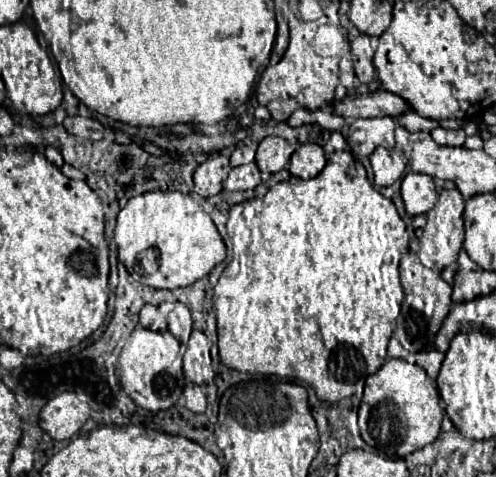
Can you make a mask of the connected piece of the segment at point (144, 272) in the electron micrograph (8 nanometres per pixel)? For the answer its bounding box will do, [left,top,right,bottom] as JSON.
[114,192,226,290]

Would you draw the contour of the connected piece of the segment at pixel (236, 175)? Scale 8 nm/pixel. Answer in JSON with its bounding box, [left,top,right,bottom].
[224,164,260,190]

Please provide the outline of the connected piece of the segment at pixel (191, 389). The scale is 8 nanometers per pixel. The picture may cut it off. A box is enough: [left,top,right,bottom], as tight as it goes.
[184,384,208,414]

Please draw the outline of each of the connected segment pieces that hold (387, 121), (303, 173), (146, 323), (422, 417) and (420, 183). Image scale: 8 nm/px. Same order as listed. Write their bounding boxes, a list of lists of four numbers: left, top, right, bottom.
[[344,118,394,156],[288,142,326,178],[140,304,168,330],[360,358,440,458],[400,172,436,216]]

